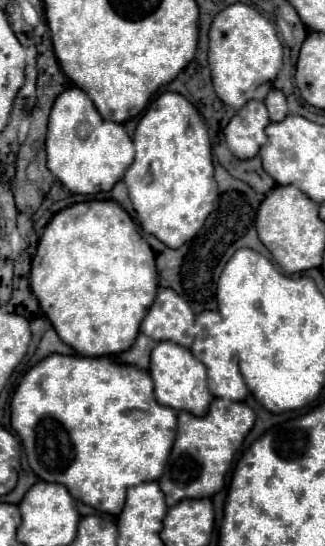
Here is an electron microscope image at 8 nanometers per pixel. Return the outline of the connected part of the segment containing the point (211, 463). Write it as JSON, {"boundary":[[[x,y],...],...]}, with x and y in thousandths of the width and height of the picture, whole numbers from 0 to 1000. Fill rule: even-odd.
{"boundary":[[[658,731],[646,753],[628,764],[554,753],[542,808],[505,870],[486,877],[517,929],[542,925],[554,914],[615,914],[671,903],[689,892],[695,863],[708,859],[714,841],[775,778],[782,753],[763,742],[708,731]]]}

